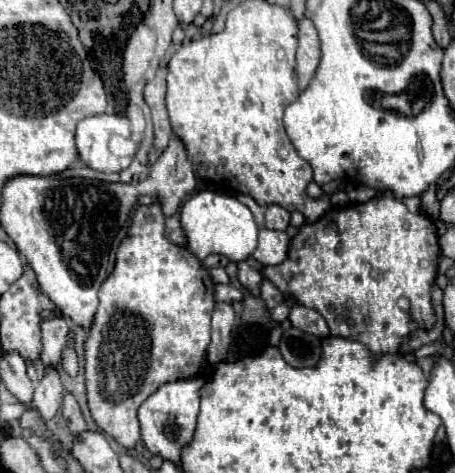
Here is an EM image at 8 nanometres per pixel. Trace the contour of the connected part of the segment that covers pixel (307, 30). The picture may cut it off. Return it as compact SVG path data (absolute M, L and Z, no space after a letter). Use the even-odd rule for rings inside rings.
M309 18L299 22L299 46L297 46L297 80L299 88L307 88L319 66L319 36Z

